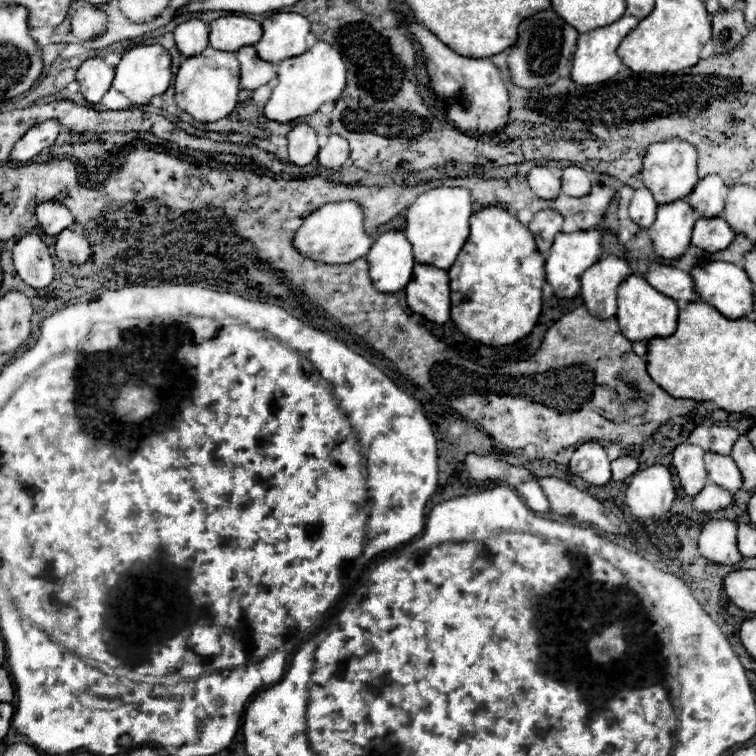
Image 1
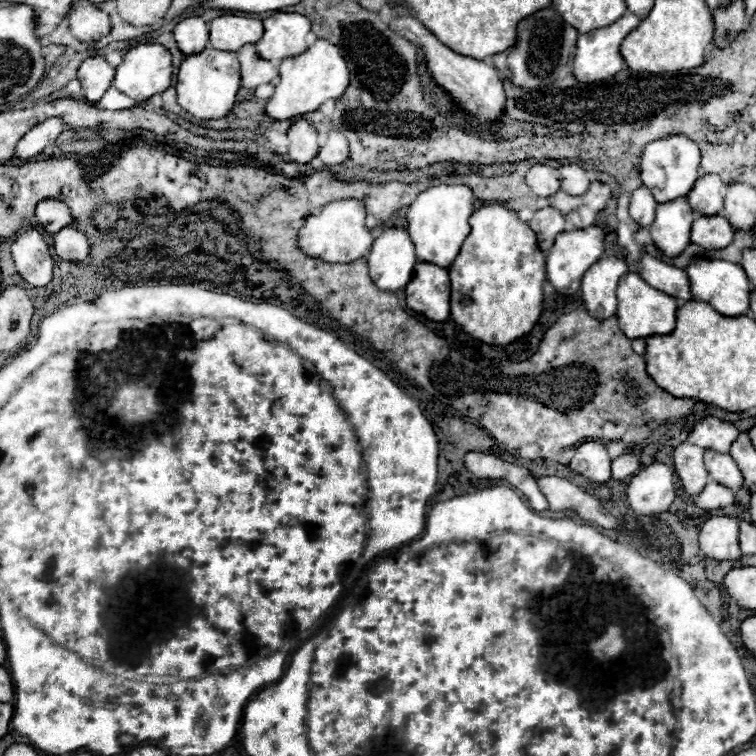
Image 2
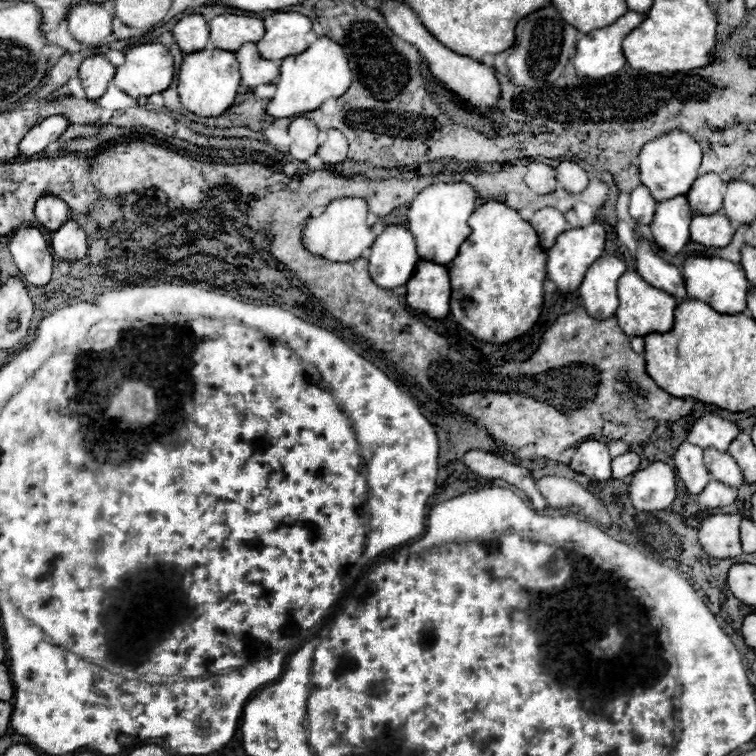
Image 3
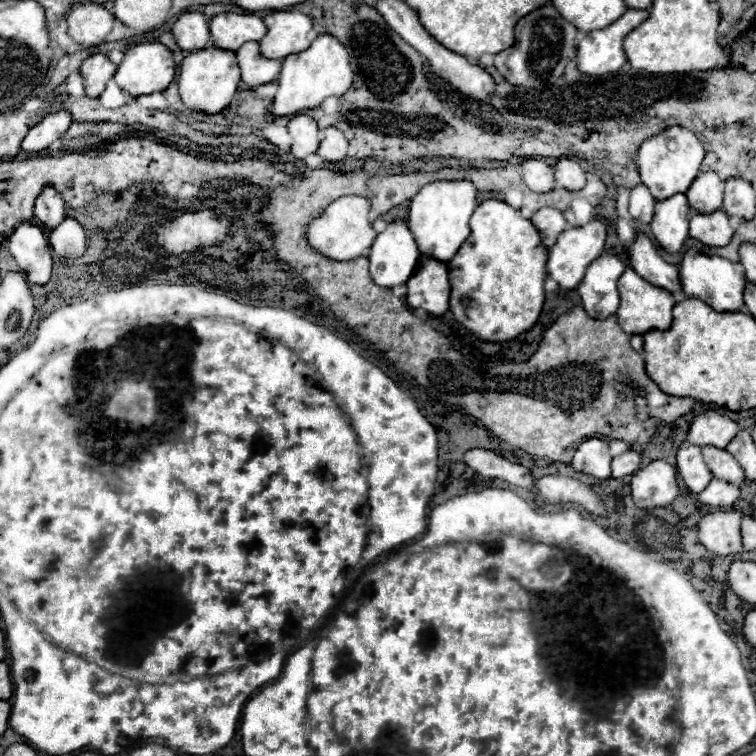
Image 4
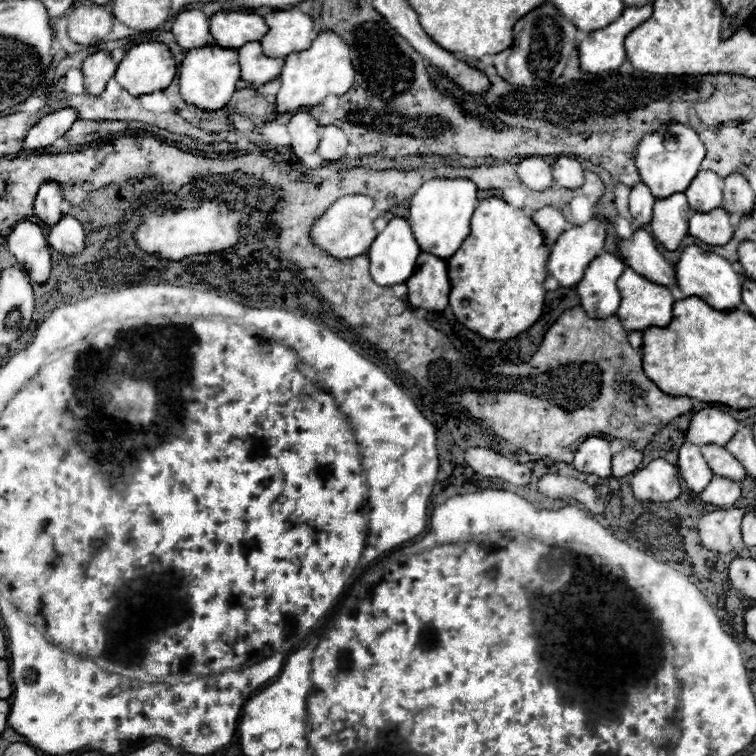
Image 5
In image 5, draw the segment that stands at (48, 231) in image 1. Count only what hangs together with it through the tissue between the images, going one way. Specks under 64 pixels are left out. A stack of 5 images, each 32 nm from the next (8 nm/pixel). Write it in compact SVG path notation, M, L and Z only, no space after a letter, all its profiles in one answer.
M46 182L38 190L38 196L36 196L36 202L34 202L34 214L46 226L52 226L52 224L58 224L58 220L62 218L62 214L64 214L62 208L64 208L64 198L62 198L58 184Z

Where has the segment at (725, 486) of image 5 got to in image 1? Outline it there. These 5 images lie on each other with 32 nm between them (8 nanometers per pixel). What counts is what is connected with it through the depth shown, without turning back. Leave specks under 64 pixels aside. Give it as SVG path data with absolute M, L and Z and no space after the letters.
M706 484L700 494L692 498L692 508L698 512L718 512L732 502L732 494L724 488L716 488L716 484Z

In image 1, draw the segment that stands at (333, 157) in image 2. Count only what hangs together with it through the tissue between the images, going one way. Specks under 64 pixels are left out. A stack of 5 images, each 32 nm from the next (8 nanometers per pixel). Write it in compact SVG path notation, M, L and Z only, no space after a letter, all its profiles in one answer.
M332 134L328 138L328 142L326 142L326 146L318 152L320 166L330 168L330 170L344 168L344 164L348 162L348 158L350 158L348 142L342 136L338 136L338 134Z

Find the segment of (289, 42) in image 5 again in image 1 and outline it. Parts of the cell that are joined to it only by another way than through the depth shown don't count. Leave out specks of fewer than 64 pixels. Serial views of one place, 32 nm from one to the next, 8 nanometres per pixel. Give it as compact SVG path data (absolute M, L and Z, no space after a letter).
M278 12L262 20L262 38L254 44L258 56L270 64L300 56L308 48L310 20L294 12Z

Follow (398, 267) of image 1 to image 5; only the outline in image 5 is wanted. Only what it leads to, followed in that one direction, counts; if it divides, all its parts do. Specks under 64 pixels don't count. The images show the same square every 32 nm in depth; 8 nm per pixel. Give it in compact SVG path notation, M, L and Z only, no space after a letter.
M394 218L368 250L370 276L380 286L404 284L412 276L418 256L420 252L416 252L416 238L408 220Z

